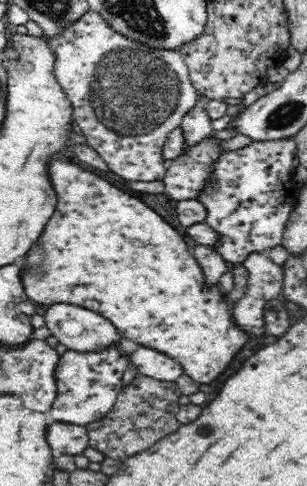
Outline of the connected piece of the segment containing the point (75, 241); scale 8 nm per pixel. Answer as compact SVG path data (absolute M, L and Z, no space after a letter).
M54 159L54 161L50 161L50 177L52 177L52 185L54 185L54 189L58 193L58 209L56 209L56 213L48 221L42 239L37 241L36 245L32 246L30 251L18 262L27 298L41 305L52 306L56 303L66 303L85 307L110 320L118 328L118 333L122 334L122 337L135 341L141 346L161 351L168 357L175 359L182 365L184 373L189 375L196 383L208 385L214 379L218 379L222 372L226 371L226 367L230 365L234 355L250 341L250 334L242 330L232 319L232 311L236 301L231 303L232 300L223 295L222 290L220 290L220 283L213 286L208 285L208 282L204 279L202 268L198 265L198 261L190 255L190 249L186 245L188 242L184 241L184 237L180 235L172 224L166 222L156 210L146 206L140 199L116 188L107 180L100 178L93 172L82 169L78 165L60 163L60 161Z

